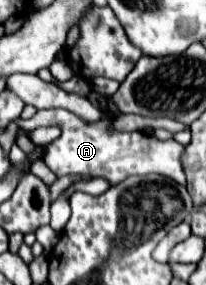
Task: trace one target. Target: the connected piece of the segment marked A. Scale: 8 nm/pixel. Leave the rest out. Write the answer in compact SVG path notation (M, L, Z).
M53 109L53 111L37 111L31 119L19 121L21 129L33 127L47 127L47 125L61 125L61 137L47 145L45 151L45 165L57 175L81 175L81 177L103 177L113 185L121 183L129 175L149 175L159 173L169 179L179 181L185 185L185 173L181 167L181 155L185 147L175 139L159 141L147 133L117 133L113 131L113 119L103 113L103 117L95 123L87 123L85 119L69 113L67 109Z

